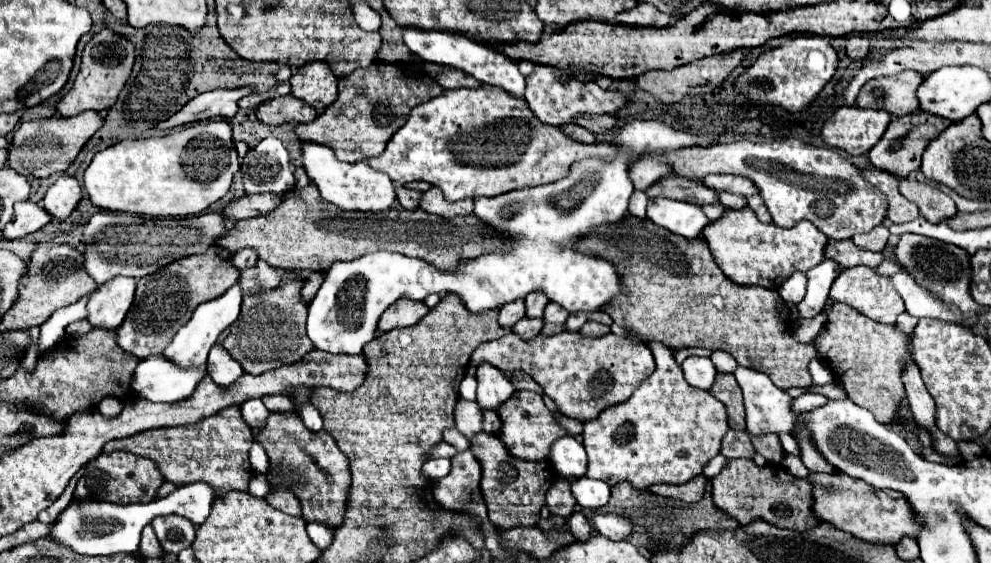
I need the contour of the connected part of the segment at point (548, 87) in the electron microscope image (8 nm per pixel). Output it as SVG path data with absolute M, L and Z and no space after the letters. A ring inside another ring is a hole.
M539 65L535 69L533 75L527 77L527 91L525 91L525 99L529 103L529 109L535 113L535 117L547 125L563 125L563 123L571 123L575 115L579 113L593 113L593 115L603 115L603 113L613 113L617 109L621 109L625 105L625 95L621 93L613 93L613 91L605 91L601 89L595 81L593 83L579 83L575 79L559 79L561 71L557 71L555 67L547 67L547 65Z

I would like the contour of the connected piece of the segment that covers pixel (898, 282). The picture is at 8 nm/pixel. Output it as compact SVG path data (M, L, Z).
M899 271L897 275L891 277L893 287L905 301L907 313L913 317L933 317L941 321L959 321L961 315L955 307L945 307L939 299L931 297L923 287L919 287L913 277L905 271Z

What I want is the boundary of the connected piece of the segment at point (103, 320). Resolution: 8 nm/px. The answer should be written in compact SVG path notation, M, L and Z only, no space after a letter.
M115 277L113 281L99 285L99 289L89 295L87 321L93 329L115 331L123 323L133 303L133 295L135 279L129 277Z

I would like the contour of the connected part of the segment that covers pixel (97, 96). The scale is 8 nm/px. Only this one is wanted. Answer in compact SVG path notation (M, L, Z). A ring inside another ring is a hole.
M111 29L99 31L85 45L81 71L73 83L73 89L57 103L57 111L63 117L73 117L73 115L79 115L81 111L87 111L87 109L93 109L93 111L109 109L117 101L123 85L127 83L133 63L135 63L135 45L127 37L123 37Z

